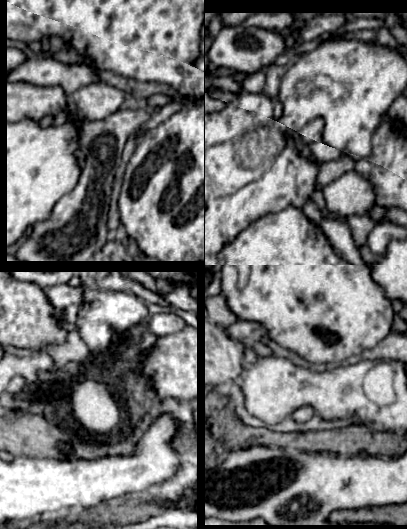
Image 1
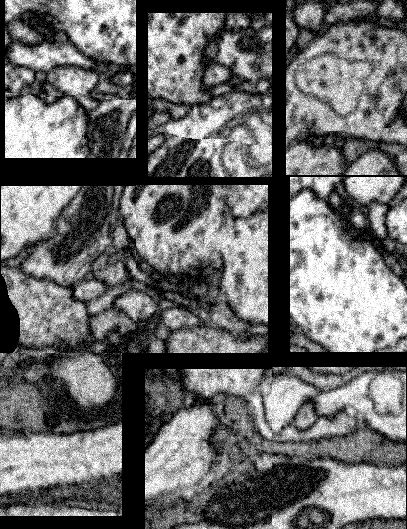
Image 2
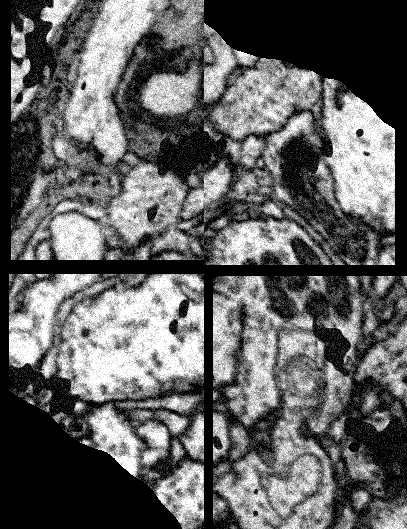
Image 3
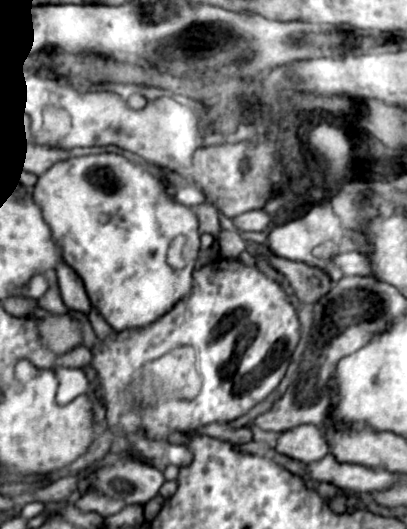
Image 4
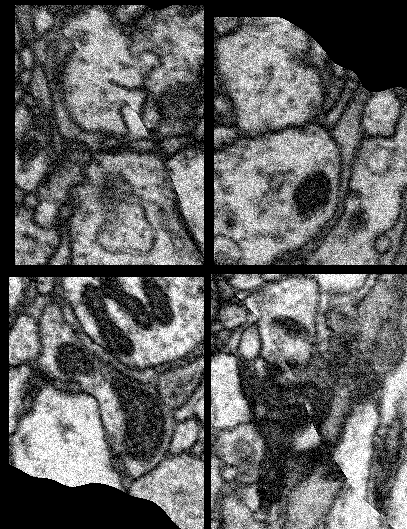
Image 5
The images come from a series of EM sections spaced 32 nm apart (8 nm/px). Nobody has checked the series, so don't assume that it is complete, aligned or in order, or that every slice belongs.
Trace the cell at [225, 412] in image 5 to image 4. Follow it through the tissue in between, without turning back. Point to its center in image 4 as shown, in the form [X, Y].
[294, 240]

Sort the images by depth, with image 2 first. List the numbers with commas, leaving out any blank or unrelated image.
2, 3, 1, 4, 5

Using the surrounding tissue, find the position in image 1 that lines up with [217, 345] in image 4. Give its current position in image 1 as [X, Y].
[196, 186]

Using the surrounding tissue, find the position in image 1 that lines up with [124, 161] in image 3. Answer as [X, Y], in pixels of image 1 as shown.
[174, 405]

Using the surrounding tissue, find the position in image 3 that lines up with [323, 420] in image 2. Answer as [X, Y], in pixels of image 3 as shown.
[35, 285]

